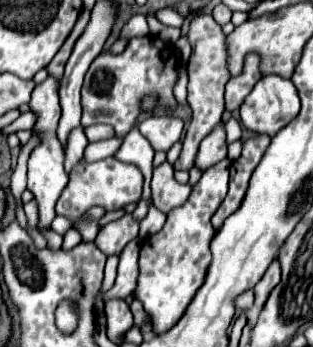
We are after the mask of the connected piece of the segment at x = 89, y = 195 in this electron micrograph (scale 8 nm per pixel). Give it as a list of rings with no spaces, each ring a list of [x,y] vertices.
[[[106,158],[106,160],[100,160],[100,162],[80,160],[70,172],[70,180],[68,180],[58,204],[56,204],[56,214],[74,222],[92,206],[102,206],[104,210],[124,208],[126,204],[140,200],[142,184],[144,184],[142,172],[134,164],[124,164],[116,158]]]

